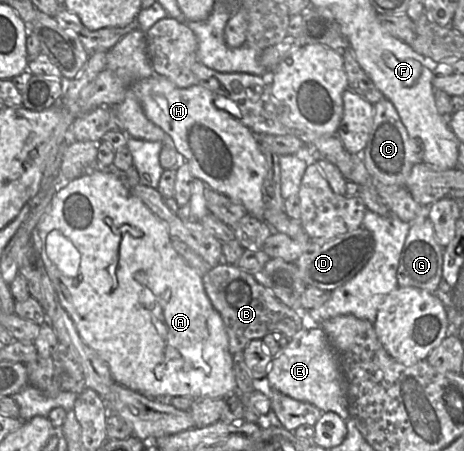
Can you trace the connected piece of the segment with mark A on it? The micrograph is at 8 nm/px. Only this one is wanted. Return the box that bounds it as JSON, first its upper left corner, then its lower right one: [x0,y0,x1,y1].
[37,168,236,399]

